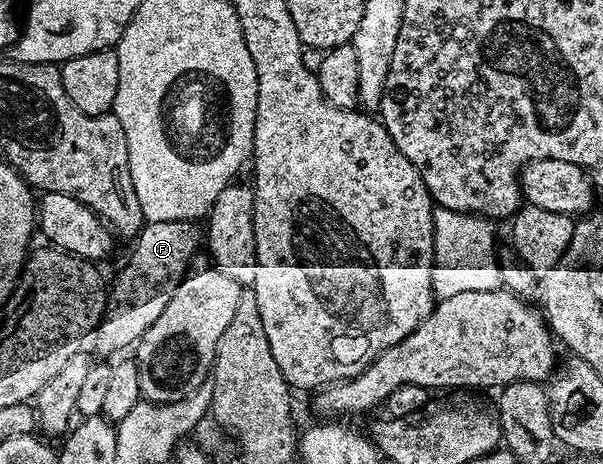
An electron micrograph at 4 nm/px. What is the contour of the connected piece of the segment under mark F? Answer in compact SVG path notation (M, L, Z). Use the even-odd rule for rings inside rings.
M184 219L183 221L155 221L154 223L146 223L141 228L141 232L136 235L135 242L132 244L132 246L134 245L133 252L130 253L125 268L118 273L113 287L111 283L108 288L105 313L102 315L95 332L98 351L96 354L98 356L100 356L99 354L114 354L113 356L116 356L121 353L116 353L116 351L121 351L124 347L132 348L137 340L143 337L143 333L147 333L147 329L151 329L151 325L155 325L159 313L163 313L163 309L167 309L167 301L171 301L171 293L175 293L175 289L181 284L181 279L198 254L197 246L200 243L202 246L203 231L202 228L200 231L197 226L196 222Z

